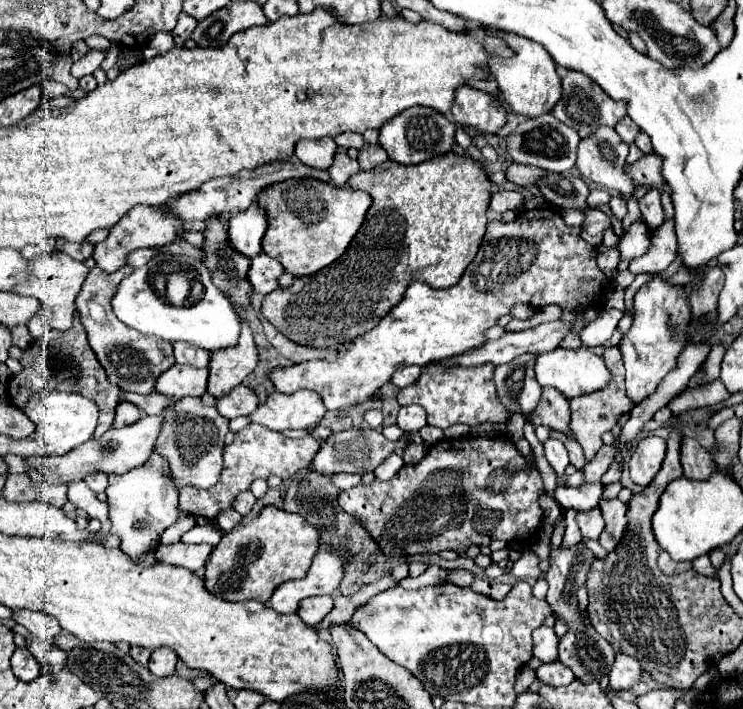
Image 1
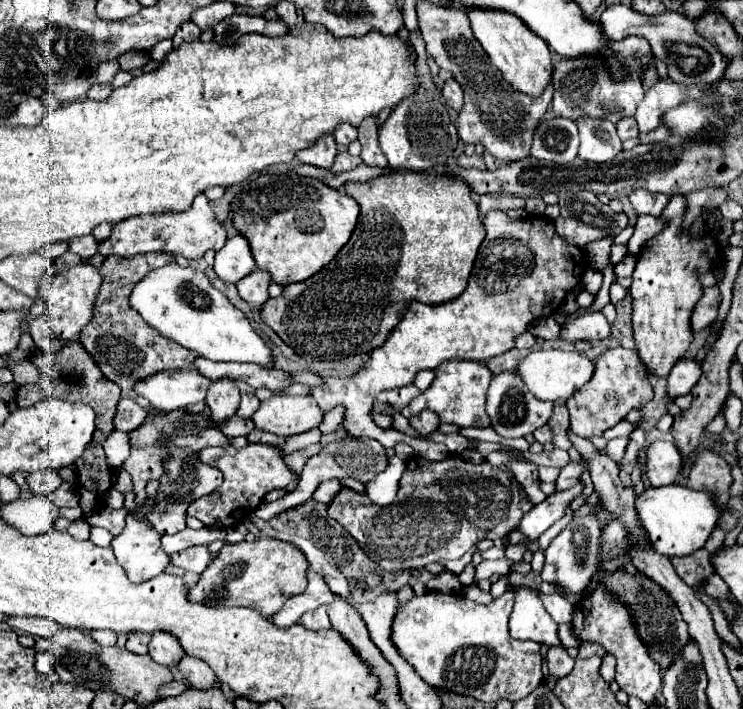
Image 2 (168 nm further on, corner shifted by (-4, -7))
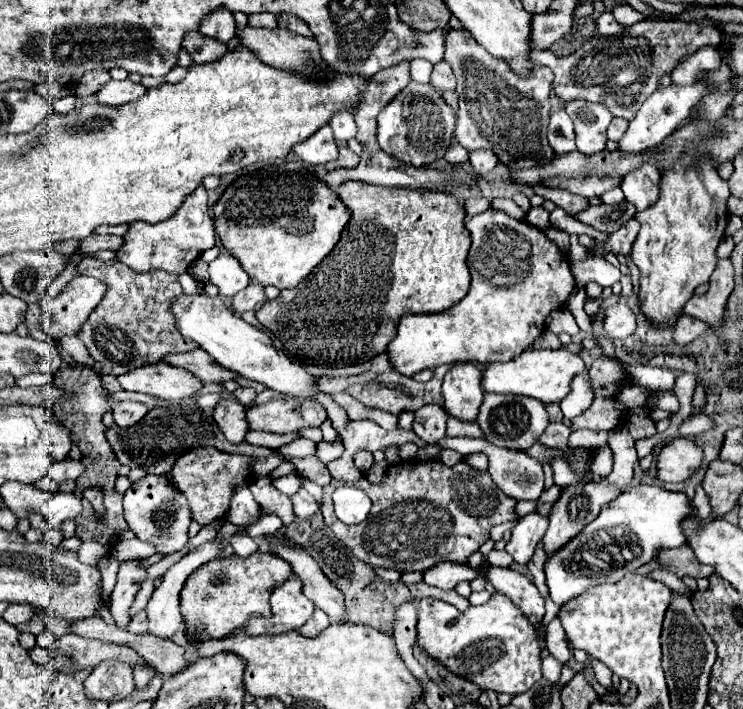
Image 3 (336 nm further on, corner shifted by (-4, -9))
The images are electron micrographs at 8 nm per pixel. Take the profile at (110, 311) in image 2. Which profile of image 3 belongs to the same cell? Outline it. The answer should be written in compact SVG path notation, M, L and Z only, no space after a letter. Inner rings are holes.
M86 256L78 264L78 272L96 276L108 286L106 296L78 332L78 338L88 348L90 356L100 364L102 374L120 376L148 362L158 362L168 352L186 352L198 348L194 340L184 338L176 330L176 318L170 312L172 302L184 294L176 274L164 270L138 274L118 260L104 262L94 256Z

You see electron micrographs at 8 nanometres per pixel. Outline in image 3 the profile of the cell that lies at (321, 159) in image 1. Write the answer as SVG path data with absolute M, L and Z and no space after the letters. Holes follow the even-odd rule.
M328 124L322 126L320 130L316 130L312 136L308 136L308 140L296 144L292 150L306 164L312 164L312 166L322 166L326 162L336 160L336 156L338 156L338 146L334 142L334 134Z

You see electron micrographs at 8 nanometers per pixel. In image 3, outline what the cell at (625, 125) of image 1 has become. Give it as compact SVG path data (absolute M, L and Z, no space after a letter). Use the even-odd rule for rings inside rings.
M612 118L610 126L608 126L608 130L606 130L608 140L618 142L618 140L620 140L620 136L624 136L626 128L628 128L628 120L624 120L624 118Z

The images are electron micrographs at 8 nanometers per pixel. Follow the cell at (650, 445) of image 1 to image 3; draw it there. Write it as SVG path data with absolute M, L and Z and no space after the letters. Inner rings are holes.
M674 438L658 456L658 480L682 482L690 478L702 464L702 448L688 438Z

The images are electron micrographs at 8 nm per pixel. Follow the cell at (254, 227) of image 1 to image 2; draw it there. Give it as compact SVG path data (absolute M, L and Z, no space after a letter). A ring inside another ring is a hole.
M240 232L228 238L226 244L216 252L214 270L224 282L238 282L254 268L256 268L256 260L252 258L250 242Z

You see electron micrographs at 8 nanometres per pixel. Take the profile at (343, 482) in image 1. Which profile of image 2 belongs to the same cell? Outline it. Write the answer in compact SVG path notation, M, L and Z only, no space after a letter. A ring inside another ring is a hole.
M328 480L328 482L322 482L318 486L318 490L314 492L314 500L318 502L324 502L324 504L330 504L332 498L344 488L344 484L340 480Z

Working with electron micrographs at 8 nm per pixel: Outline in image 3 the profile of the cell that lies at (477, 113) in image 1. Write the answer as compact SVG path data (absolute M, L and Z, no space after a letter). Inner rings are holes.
M440 60L434 70L432 70L432 76L430 76L430 84L438 90L454 90L456 88L456 78L452 74L452 68L448 62Z

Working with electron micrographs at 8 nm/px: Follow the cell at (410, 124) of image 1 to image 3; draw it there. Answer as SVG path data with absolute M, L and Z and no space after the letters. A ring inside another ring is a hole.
M410 82L378 116L378 144L384 152L416 168L440 160L452 142L456 124L454 110L430 84Z

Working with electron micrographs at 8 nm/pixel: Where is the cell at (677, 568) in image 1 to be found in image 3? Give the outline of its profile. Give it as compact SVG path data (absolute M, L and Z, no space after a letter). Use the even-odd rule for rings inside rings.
M680 546L680 548L672 548L660 554L660 558L650 561L638 568L638 574L645 576L653 570L668 568L670 572L674 572L678 578L682 576L692 576L692 578L708 578L714 570L712 566L704 566L696 560L694 552L690 546Z

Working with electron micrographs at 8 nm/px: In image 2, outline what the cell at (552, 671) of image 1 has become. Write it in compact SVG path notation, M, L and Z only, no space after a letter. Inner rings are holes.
M556 646L556 648L548 650L550 676L564 678L564 676L568 676L572 672L572 668L574 668L574 658L570 658L568 652L562 646Z

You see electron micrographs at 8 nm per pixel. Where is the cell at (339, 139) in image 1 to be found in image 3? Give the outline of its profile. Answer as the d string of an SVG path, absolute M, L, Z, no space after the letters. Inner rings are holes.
M336 112L332 118L330 118L330 126L334 130L334 138L336 140L350 140L352 136L356 136L356 122L354 122L354 116L350 112Z

